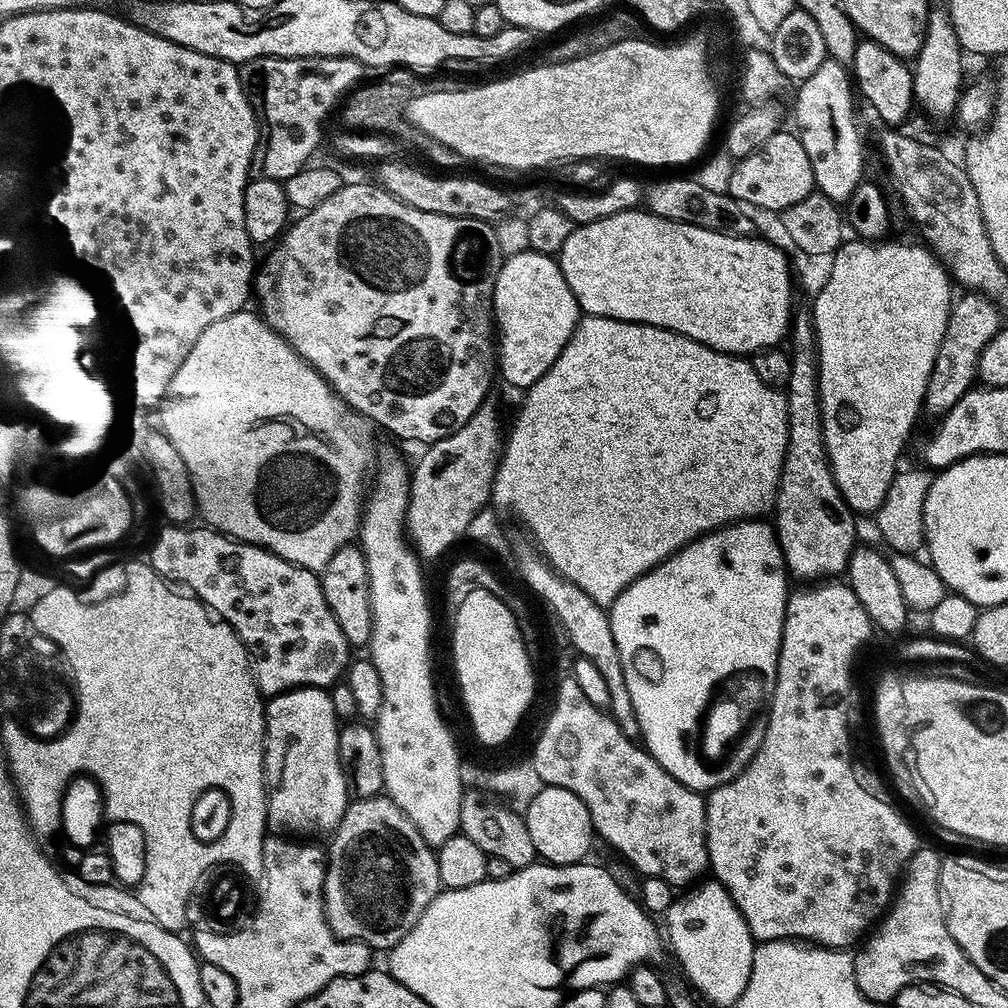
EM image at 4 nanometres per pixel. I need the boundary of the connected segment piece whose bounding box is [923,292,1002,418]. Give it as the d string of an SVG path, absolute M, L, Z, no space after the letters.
M965 293L953 303L948 316L946 334L934 360L930 380L924 395L923 411L927 416L939 418L949 412L975 383L980 356L994 336L1002 327L1002 317L999 308L991 300L980 293Z

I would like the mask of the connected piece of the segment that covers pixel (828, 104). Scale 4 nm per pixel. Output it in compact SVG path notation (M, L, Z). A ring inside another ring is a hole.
M827 58L815 74L810 78L801 81L794 104L795 129L799 132L802 146L809 155L811 170L814 171L814 178L817 191L820 191L827 198L837 204L847 203L850 194L854 192L863 181L864 174L864 146L858 130L858 124L854 116L854 84L849 69L840 64L837 60Z

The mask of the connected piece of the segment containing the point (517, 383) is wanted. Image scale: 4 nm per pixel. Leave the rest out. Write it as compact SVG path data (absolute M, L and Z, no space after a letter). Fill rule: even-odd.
M527 250L507 257L500 265L500 273L496 275L496 285L492 295L492 310L494 313L494 328L498 333L498 372L504 375L508 384L513 384L519 390L526 390L558 358L566 346L566 342L574 334L576 323L582 319L580 303L574 298L574 290L566 282L559 263L546 254Z

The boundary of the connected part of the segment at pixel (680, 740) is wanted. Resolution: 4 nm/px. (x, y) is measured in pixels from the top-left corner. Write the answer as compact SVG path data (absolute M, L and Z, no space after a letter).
M763 519L739 520L736 524L726 524L706 532L698 539L692 540L684 548L679 548L673 556L666 558L658 566L654 566L646 574L642 574L607 609L610 618L610 630L614 630L614 643L618 645L618 658L622 658L622 674L626 674L626 690L630 690L630 702L634 702L634 714L638 714L638 726L643 747L656 759L663 768L678 782L686 783L686 760L696 758L696 754L704 754L704 734L706 724L712 716L712 736L718 736L722 724L722 710L740 710L754 724L754 734L761 734L768 722L768 710L772 707L772 695L776 685L776 667L782 642L782 626L784 611L788 605L790 573L784 566L784 555L780 543L776 541L776 529L771 523L763 524Z

